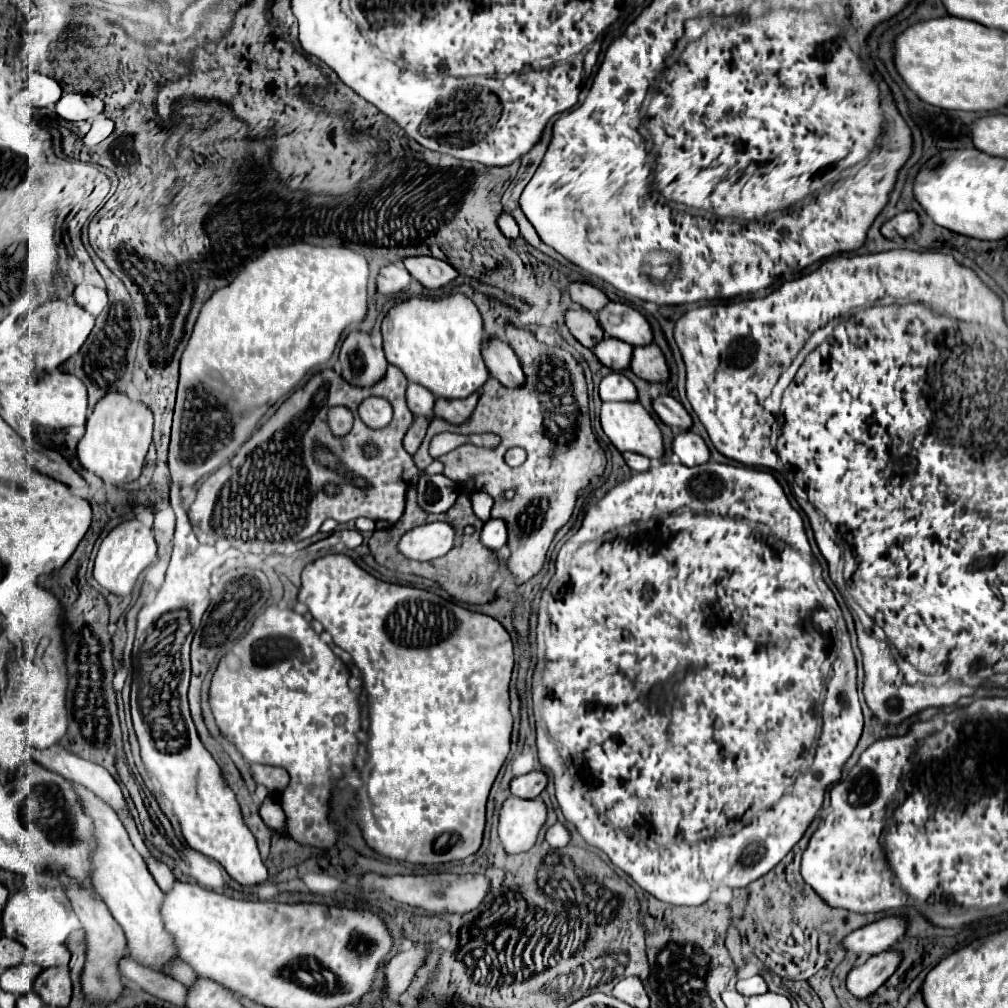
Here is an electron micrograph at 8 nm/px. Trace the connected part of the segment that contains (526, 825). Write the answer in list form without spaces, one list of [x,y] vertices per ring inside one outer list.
[[[510,795],[500,811],[500,841],[508,853],[522,853],[534,847],[546,823],[546,805],[540,797],[520,799]]]

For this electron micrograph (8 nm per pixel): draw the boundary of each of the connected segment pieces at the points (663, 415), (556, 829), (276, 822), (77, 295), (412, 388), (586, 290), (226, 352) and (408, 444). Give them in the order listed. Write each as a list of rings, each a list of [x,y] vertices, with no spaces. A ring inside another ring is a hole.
[[[660,395],[658,399],[654,399],[654,411],[670,427],[676,427],[682,431],[688,431],[692,427],[690,413],[682,407],[682,403],[672,399],[670,395]]]
[[[556,823],[548,829],[546,841],[550,843],[550,847],[566,847],[570,843],[570,833],[562,823]]]
[[[268,797],[268,799],[262,803],[262,807],[260,807],[258,813],[260,813],[262,821],[264,821],[272,831],[280,833],[282,837],[290,837],[290,833],[288,833],[288,829],[286,829],[286,815],[284,815],[282,807],[274,801],[274,797]]]
[[[78,285],[74,289],[74,301],[80,307],[84,307],[88,313],[92,313],[94,317],[98,317],[102,313],[102,309],[108,305],[106,289],[98,289],[92,285]]]
[[[408,383],[406,401],[408,401],[408,407],[414,415],[432,417],[432,407],[434,407],[436,397],[426,387],[422,387],[418,383]]]
[[[572,283],[570,297],[574,303],[588,309],[590,313],[598,313],[598,309],[604,309],[608,303],[608,297],[600,289],[596,289],[588,283]]]
[[[294,243],[272,247],[246,265],[230,285],[218,289],[196,319],[192,337],[180,359],[180,383],[168,449],[170,485],[192,487],[218,469],[250,437],[258,419],[300,379],[324,365],[340,339],[340,333],[366,315],[368,261],[346,247],[316,247]]]
[[[414,417],[414,423],[410,425],[410,429],[406,431],[406,435],[404,435],[404,439],[402,439],[404,449],[406,449],[410,455],[414,455],[414,453],[418,451],[420,443],[422,443],[422,439],[424,439],[424,435],[426,435],[426,429],[428,429],[426,417]]]

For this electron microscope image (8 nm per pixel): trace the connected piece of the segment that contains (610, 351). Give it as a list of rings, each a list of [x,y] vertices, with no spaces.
[[[606,337],[604,341],[600,341],[592,351],[596,353],[596,357],[600,359],[602,365],[614,369],[614,371],[624,371],[630,367],[630,359],[632,359],[632,345]]]

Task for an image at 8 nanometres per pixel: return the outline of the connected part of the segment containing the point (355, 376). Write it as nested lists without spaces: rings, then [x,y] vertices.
[[[350,331],[340,347],[342,377],[356,387],[368,387],[376,383],[386,373],[386,357],[382,349],[372,345],[368,333]]]

